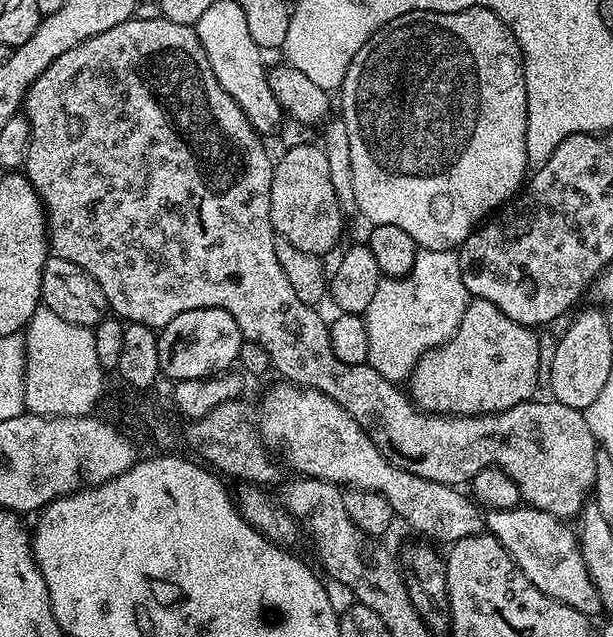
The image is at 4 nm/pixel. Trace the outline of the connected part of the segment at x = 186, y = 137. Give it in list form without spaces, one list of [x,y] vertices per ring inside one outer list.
[[[133,16],[113,28],[109,32],[101,32],[73,48],[69,52],[61,52],[41,76],[27,89],[27,97],[23,99],[22,109],[28,120],[31,121],[31,143],[27,159],[23,161],[22,169],[27,179],[33,184],[37,196],[43,201],[43,209],[47,211],[47,241],[49,250],[54,257],[61,260],[69,260],[77,264],[77,268],[85,268],[93,280],[105,292],[107,304],[112,315],[118,316],[127,322],[145,324],[152,328],[168,326],[181,312],[193,312],[205,308],[221,308],[237,320],[237,328],[248,342],[261,344],[265,352],[269,352],[271,370],[279,373],[280,379],[294,384],[300,388],[316,390],[341,404],[357,424],[377,444],[377,448],[384,457],[393,465],[414,476],[423,477],[425,480],[436,481],[437,484],[449,485],[456,488],[470,483],[473,476],[482,470],[492,468],[505,472],[513,480],[513,484],[519,486],[520,499],[526,505],[537,508],[541,512],[549,512],[555,518],[564,520],[574,519],[582,514],[583,507],[589,501],[595,484],[595,451],[597,443],[593,432],[587,423],[587,415],[577,408],[569,408],[569,404],[561,404],[554,400],[539,402],[532,400],[522,402],[508,410],[502,410],[496,414],[460,414],[448,416],[445,414],[428,414],[419,409],[406,393],[399,391],[396,383],[389,381],[381,372],[377,372],[366,362],[361,364],[341,364],[337,356],[333,356],[333,348],[329,340],[329,326],[318,313],[318,309],[301,304],[301,296],[289,284],[285,272],[281,268],[281,260],[277,260],[277,237],[271,213],[269,212],[269,200],[271,199],[271,181],[273,180],[273,158],[267,155],[263,147],[264,139],[249,124],[245,112],[221,88],[217,76],[213,76],[213,68],[209,68],[209,56],[205,56],[205,48],[201,48],[199,37],[194,26],[185,24],[173,24],[173,20],[156,16],[156,18],[139,18]]]

